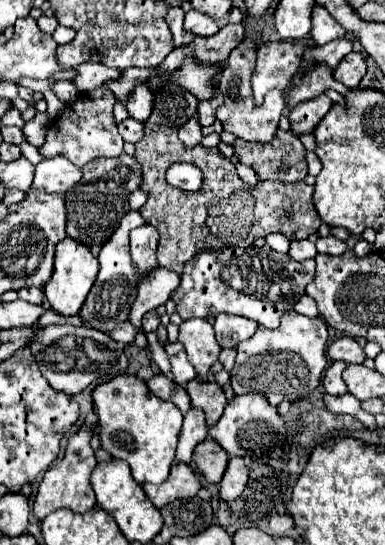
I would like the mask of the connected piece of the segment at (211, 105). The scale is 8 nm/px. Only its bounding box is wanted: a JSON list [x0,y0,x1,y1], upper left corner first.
[197,94,223,126]

